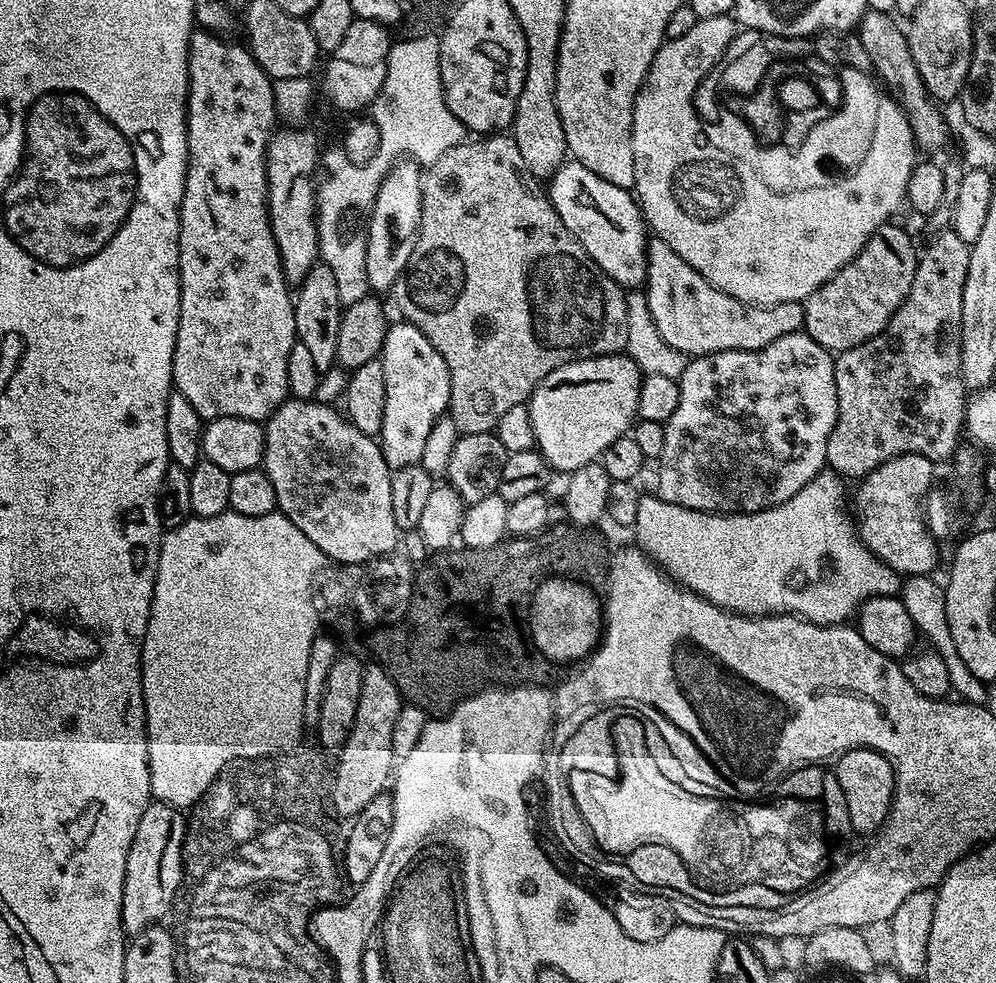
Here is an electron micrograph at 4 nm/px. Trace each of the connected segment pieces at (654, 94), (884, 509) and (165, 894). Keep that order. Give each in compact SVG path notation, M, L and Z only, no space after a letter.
M731 15L697 20L692 29L686 34L682 34L682 38L665 39L664 45L658 50L658 54L648 71L648 78L644 81L643 88L636 96L636 105L632 115L634 182L636 183L634 195L637 204L640 205L640 213L644 215L644 222L648 225L651 235L657 240L666 242L666 246L670 246L670 250L674 250L674 254L678 254L678 258L682 258L682 262L694 266L694 270L698 270L698 274L702 274L702 278L706 278L706 282L710 282L718 290L730 294L730 298L734 298L743 304L757 306L794 302L795 300L803 302L807 300L810 294L814 294L814 290L818 290L823 284L830 282L830 278L834 278L834 274L838 274L838 270L842 270L842 266L846 266L860 253L862 246L866 246L868 239L895 217L892 215L899 210L900 204L902 208L908 194L908 179L914 170L914 166L918 163L918 149L915 141L908 144L908 148L904 148L904 144L896 144L896 140L892 140L892 144L880 144L880 140L876 140L876 144L872 144L872 152L884 152L884 160L864 160L864 168L860 168L860 176L856 176L856 180L848 180L848 184L844 184L844 192L839 192L836 189L835 192L824 192L824 196L820 196L821 192L816 192L816 196L811 196L806 202L808 212L803 212L800 209L803 207L800 206L793 207L796 208L793 212L763 212L762 209L756 208L758 185L755 182L754 175L736 169L730 164L725 164L715 148L709 148L708 144L704 143L704 138L697 128L696 120L693 120L692 108L689 107L692 88L698 88L701 81L709 75L708 71L711 68L713 71L724 59L724 52L736 37L737 31L738 25Z
M902 454L882 462L857 483L854 523L860 540L904 578L935 573L942 560L937 537L924 519L924 502L934 488L932 468L934 462L922 454Z
M153 802L146 806L146 810L142 814L142 822L138 822L134 842L130 842L130 854L126 858L126 878L122 886L122 914L120 917L124 923L124 931L129 937L136 936L151 924L161 923L171 913L176 892L184 878L185 831L186 816L181 809L159 802Z

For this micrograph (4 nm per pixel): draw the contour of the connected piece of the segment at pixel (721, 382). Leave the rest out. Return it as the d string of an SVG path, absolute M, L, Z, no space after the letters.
M801 330L794 334L786 334L782 338L778 338L778 342L770 342L770 346L759 348L758 350L730 350L729 352L712 352L709 356L697 356L687 361L688 365L681 370L678 375L678 383L680 385L680 397L678 398L678 406L674 410L674 414L670 414L670 418L664 421L664 433L666 439L662 445L662 454L658 461L660 467L660 477L656 480L655 495L661 500L670 502L674 506L682 506L690 510L698 510L699 512L761 512L767 508L773 508L779 504L784 504L790 498L794 498L794 494L798 494L798 490L802 490L802 486L806 486L806 482L814 479L819 472L825 471L828 459L826 458L826 442L830 442L830 434L834 430L834 422L838 418L838 394L836 393L836 383L834 382L834 366L836 365L833 353L824 348L818 342L814 342L814 338L810 338L807 332Z

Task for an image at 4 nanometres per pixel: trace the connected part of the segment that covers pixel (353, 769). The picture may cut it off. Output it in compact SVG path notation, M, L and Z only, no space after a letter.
M369 663L364 669L362 694L358 694L358 714L354 718L354 726L339 749L340 761L334 764L330 776L330 808L336 816L354 818L389 787L398 760L394 750L394 722L398 722L401 707L398 686L394 686L379 664Z

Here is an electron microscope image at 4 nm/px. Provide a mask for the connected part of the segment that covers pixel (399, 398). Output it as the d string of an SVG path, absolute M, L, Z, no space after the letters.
M407 322L393 323L384 339L382 363L386 374L386 410L378 443L388 467L395 470L420 463L430 430L448 411L450 370L434 350L434 342L418 326Z

